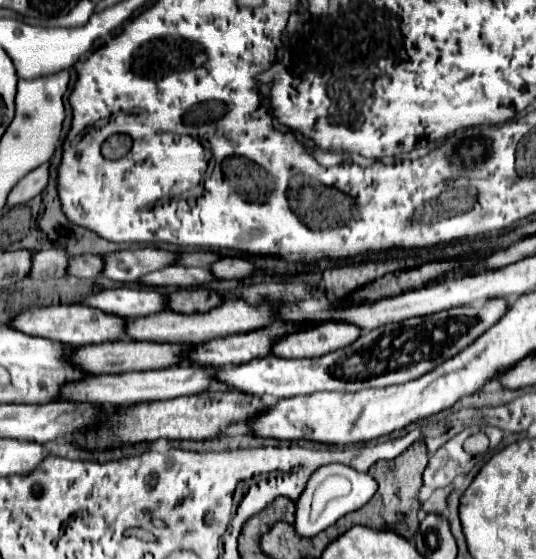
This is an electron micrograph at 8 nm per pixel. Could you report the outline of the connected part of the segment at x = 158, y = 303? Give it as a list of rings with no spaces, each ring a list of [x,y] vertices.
[[[111,288],[111,290],[99,290],[97,294],[91,294],[79,304],[97,308],[105,314],[115,314],[121,318],[139,318],[149,316],[155,312],[165,310],[165,296],[155,290],[139,290],[139,288]]]

